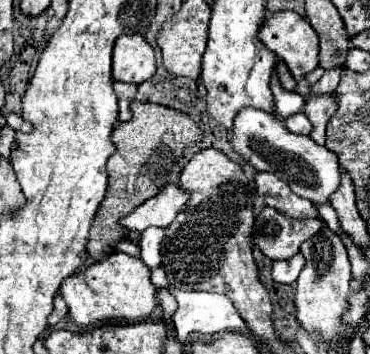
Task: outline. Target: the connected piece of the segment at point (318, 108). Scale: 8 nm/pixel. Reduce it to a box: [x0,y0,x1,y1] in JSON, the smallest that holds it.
[304,92,338,144]

